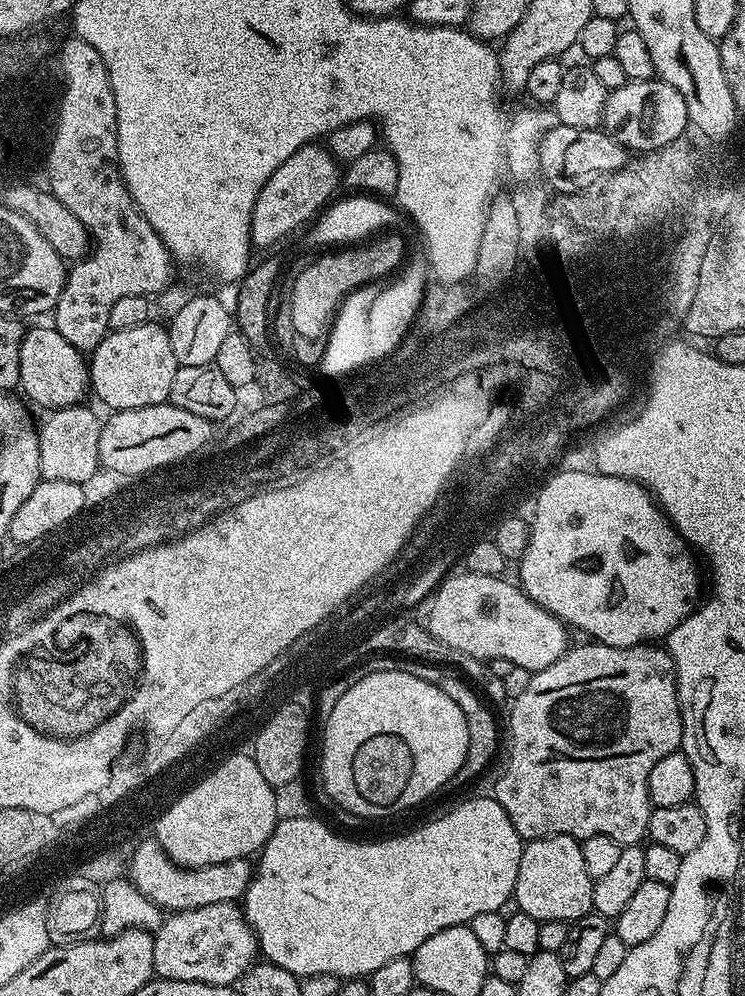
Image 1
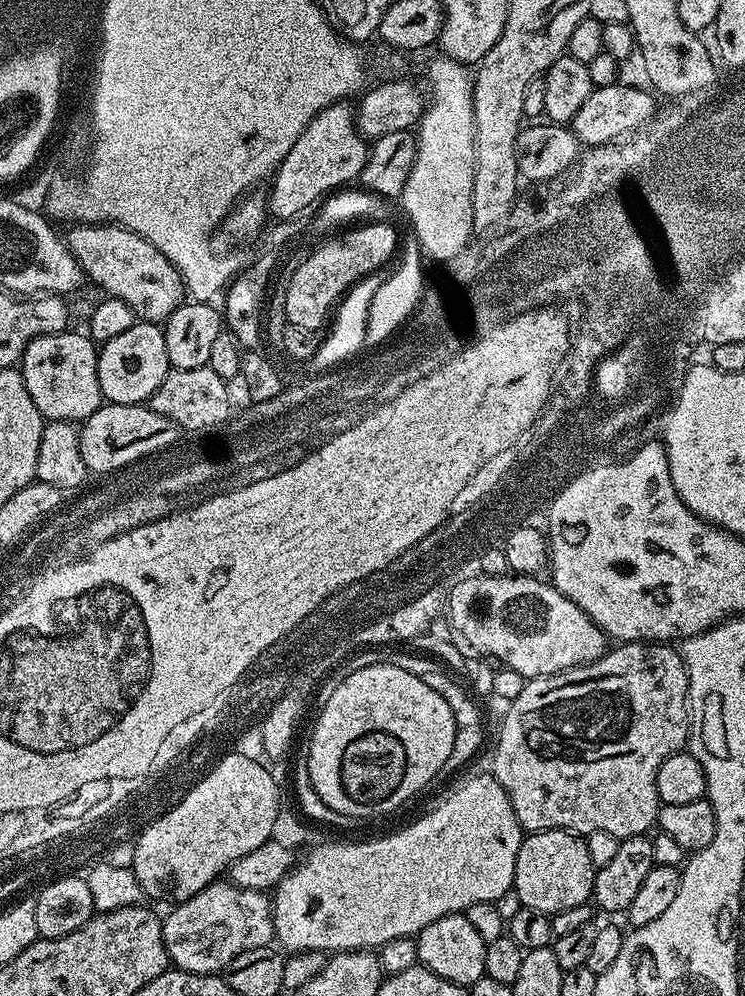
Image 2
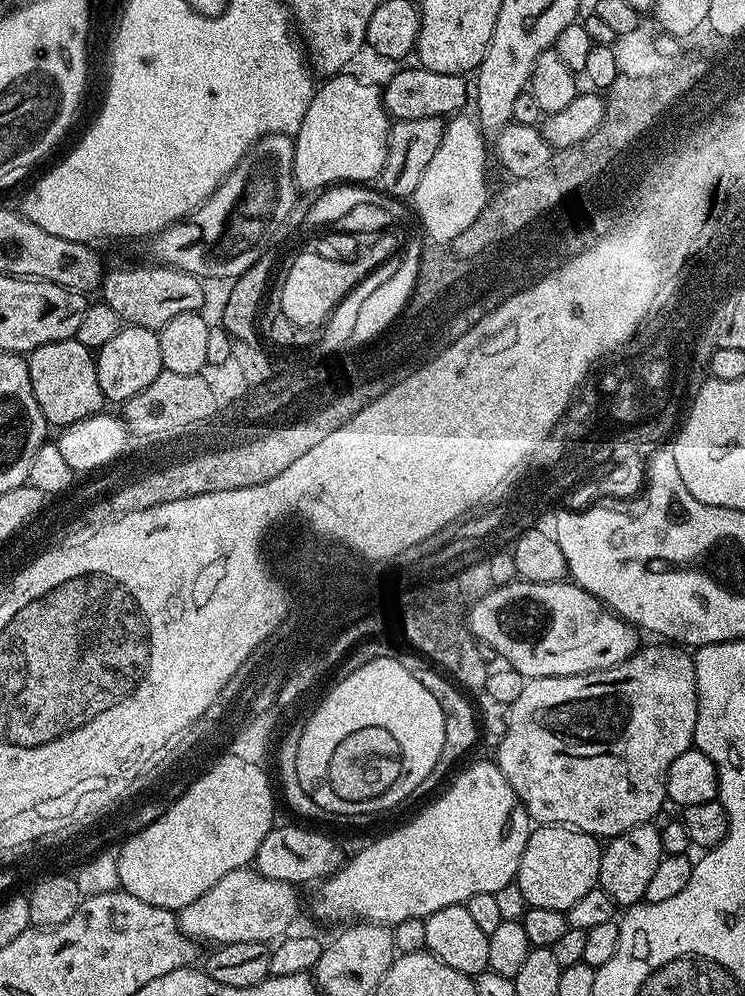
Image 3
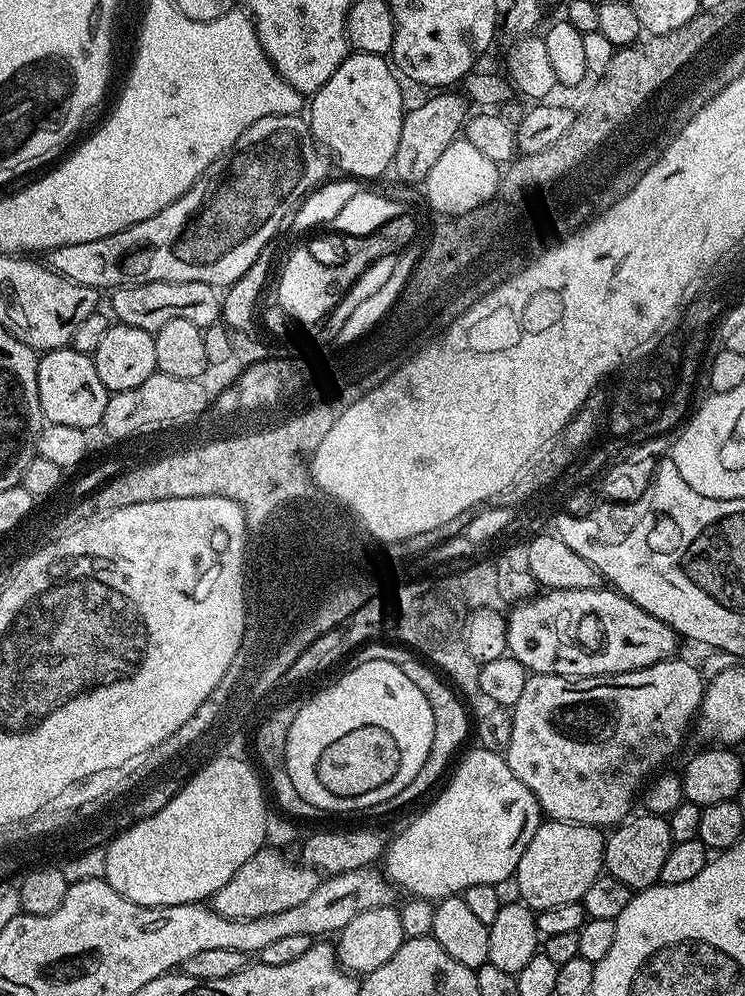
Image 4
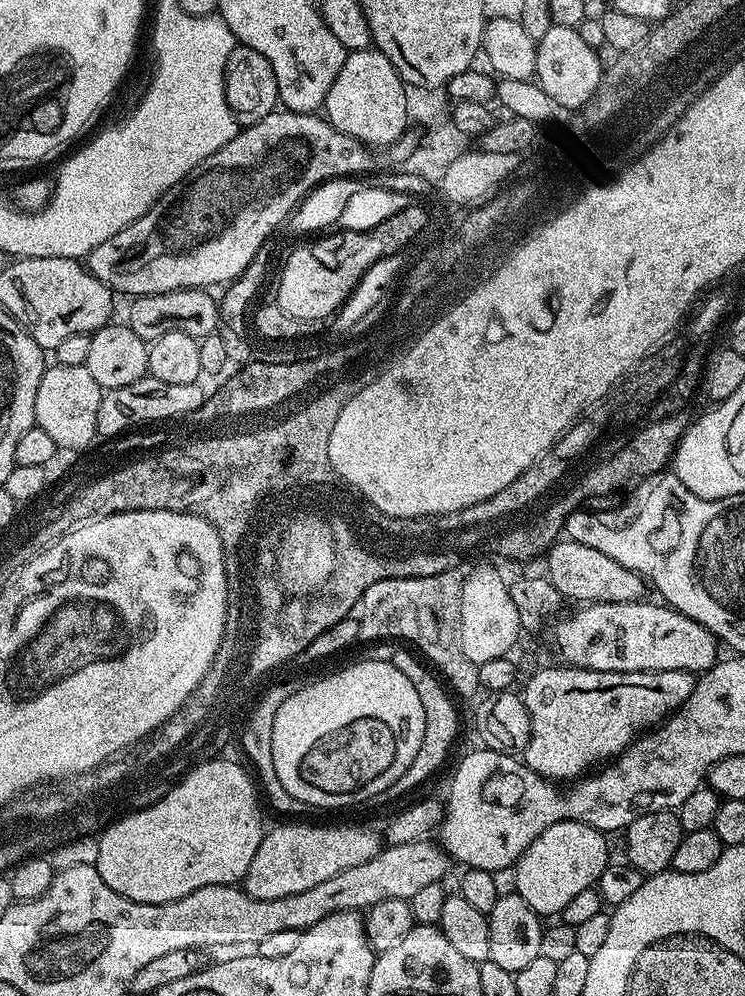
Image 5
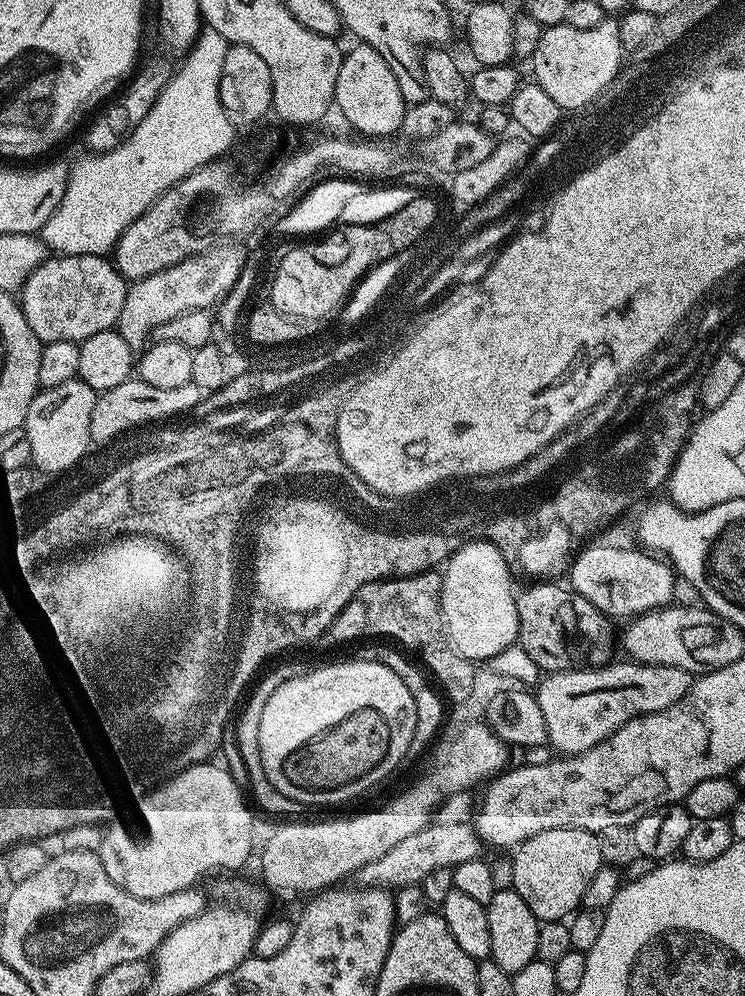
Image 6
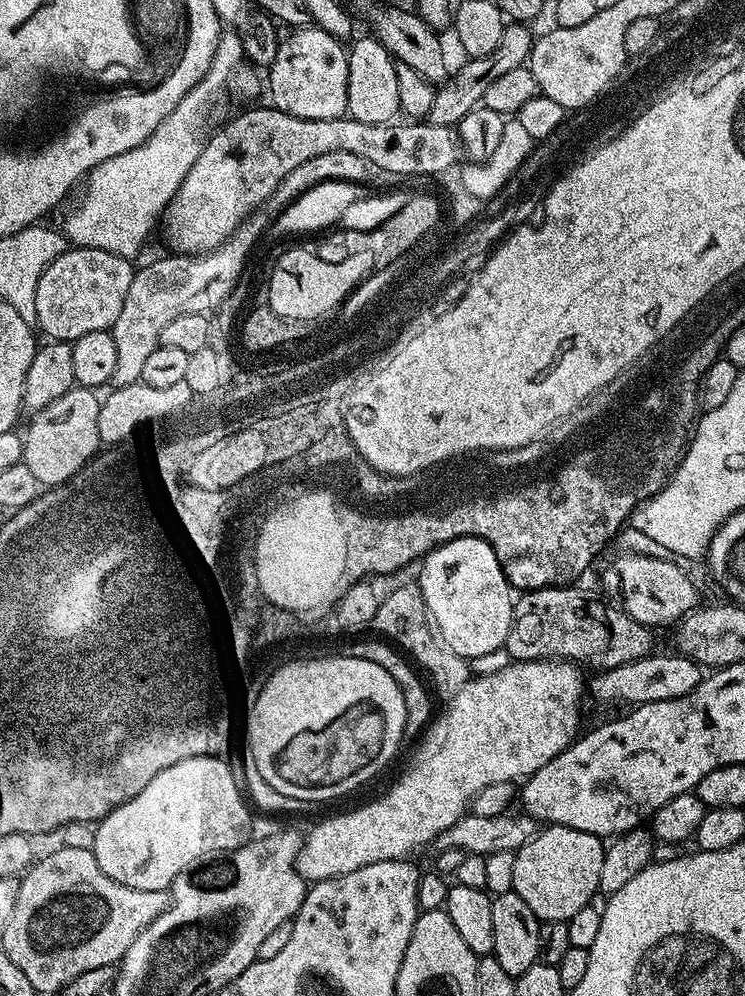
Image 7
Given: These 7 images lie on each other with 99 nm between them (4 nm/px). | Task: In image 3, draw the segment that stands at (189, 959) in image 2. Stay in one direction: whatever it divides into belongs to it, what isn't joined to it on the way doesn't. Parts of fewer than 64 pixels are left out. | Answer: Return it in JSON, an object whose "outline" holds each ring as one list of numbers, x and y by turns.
{"outline":[[252,866,230,870,230,874,214,882,214,886,210,886,202,898,194,898,190,906,179,909,180,929,193,942,216,940,212,942,217,945,230,942,272,942,283,937,296,920,296,911,300,908,296,892,293,885,266,878]]}

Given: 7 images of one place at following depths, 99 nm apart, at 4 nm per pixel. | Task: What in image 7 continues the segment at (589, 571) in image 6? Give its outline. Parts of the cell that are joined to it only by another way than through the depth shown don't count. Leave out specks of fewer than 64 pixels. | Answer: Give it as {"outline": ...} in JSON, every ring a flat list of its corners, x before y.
{"outline":[[620,556,613,562,612,568,605,570,604,584,608,588,615,584,620,587,619,603,624,612,634,618,634,622,672,626,693,611,697,603,696,584,676,565,679,563,675,559,660,556]]}

